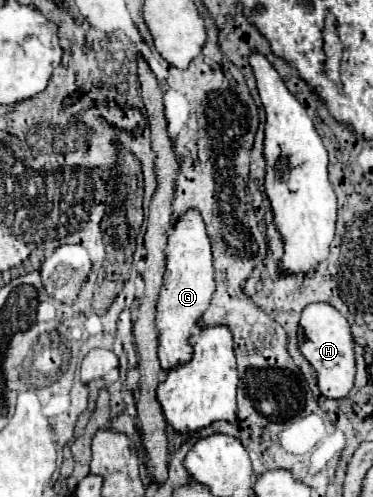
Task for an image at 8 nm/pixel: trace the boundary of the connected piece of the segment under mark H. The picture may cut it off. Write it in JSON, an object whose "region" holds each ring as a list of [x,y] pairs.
{"region":[[[312,303],[302,311],[300,327],[304,331],[304,341],[298,347],[306,361],[316,371],[316,383],[326,399],[344,399],[356,375],[356,361],[354,361],[354,339],[350,333],[350,323],[346,317],[328,303]]]}

